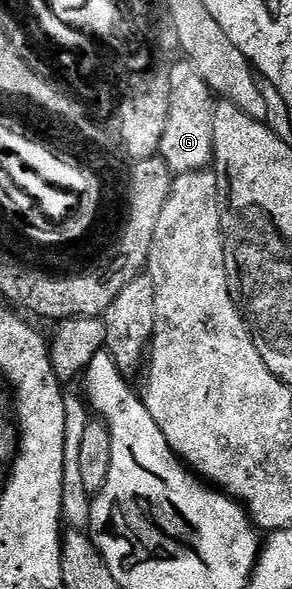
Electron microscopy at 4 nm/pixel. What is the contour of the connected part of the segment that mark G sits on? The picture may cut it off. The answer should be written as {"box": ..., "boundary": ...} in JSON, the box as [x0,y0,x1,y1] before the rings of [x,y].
{"box":[160,59,214,174],"boundary":[[[178,59],[178,64],[168,65],[167,71],[171,82],[171,110],[167,114],[167,128],[163,130],[160,157],[174,174],[182,172],[200,172],[213,164],[213,105],[214,93],[210,92],[207,82],[195,70],[195,66],[187,60]]]}

